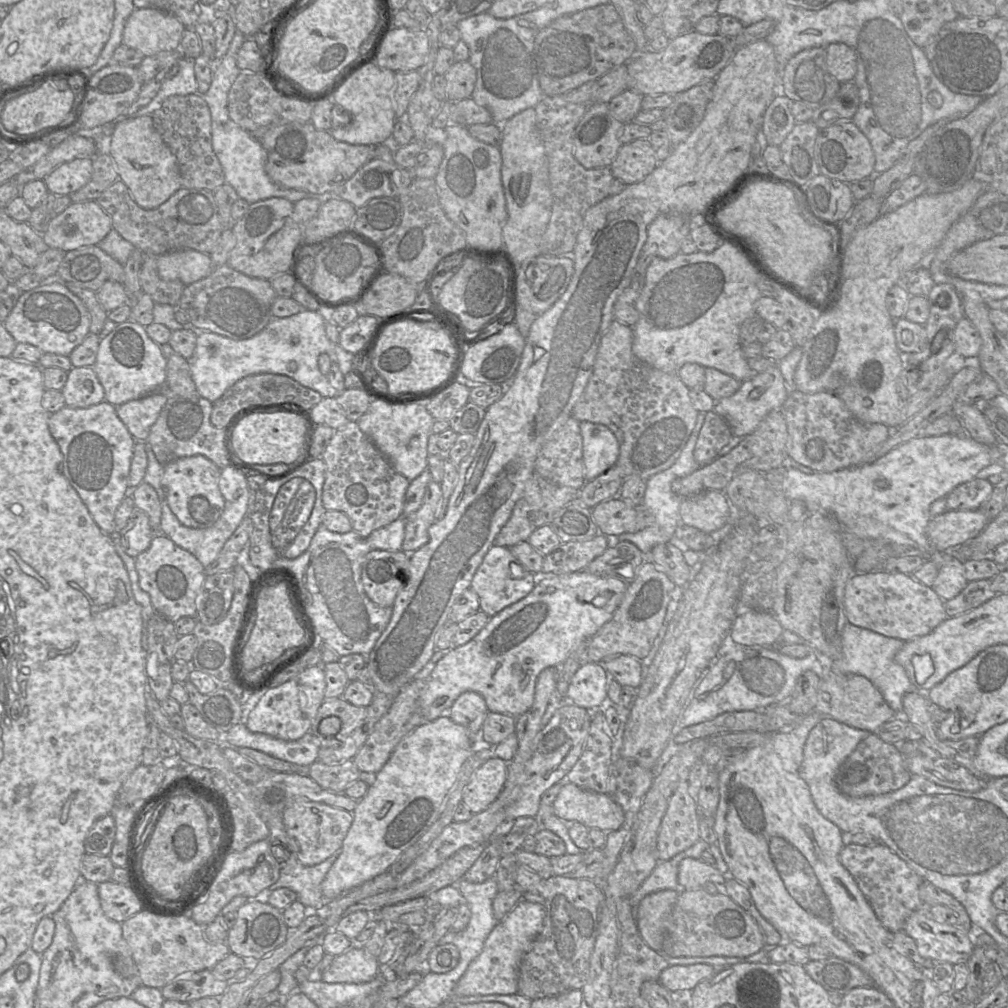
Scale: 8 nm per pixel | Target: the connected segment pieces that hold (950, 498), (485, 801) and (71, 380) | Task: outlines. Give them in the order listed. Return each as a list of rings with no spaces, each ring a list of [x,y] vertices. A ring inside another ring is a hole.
[[[974,478],[946,496],[947,510],[977,510],[991,496],[994,486],[987,479]]]
[[[494,756],[474,771],[462,793],[462,803],[472,814],[483,812],[498,798],[507,779],[507,766]]]
[[[73,367],[68,371],[68,378],[61,389],[61,392],[65,399],[66,406],[70,408],[87,408],[98,403],[101,403],[105,400],[105,391],[103,386],[101,385],[97,375],[93,369],[93,367]],[[86,380],[91,380],[93,383],[92,390],[88,390],[84,382]]]

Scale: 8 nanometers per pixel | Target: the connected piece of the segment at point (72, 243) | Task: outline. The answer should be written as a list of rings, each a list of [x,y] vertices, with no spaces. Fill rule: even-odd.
[[[95,201],[71,203],[43,233],[49,248],[71,251],[97,245],[112,229],[112,219]]]

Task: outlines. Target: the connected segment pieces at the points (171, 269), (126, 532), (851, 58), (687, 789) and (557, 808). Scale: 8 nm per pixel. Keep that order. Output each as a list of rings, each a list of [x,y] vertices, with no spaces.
[[[183,249],[158,255],[157,268],[163,280],[181,281],[187,286],[207,277],[215,267],[207,253]]]
[[[135,507],[126,526],[120,531],[120,540],[125,552],[135,559],[149,548],[155,534],[156,532],[152,529],[147,514]]]
[[[832,43],[826,47],[826,64],[830,74],[840,83],[852,81],[857,73],[856,53],[844,43]]]
[[[680,780],[669,800],[659,828],[658,859],[669,860],[699,840],[699,808],[696,795],[687,780]]]
[[[568,781],[564,782],[552,807],[554,815],[562,821],[577,821],[589,829],[598,828],[606,833],[620,829],[625,821],[621,806],[610,795],[583,789]]]

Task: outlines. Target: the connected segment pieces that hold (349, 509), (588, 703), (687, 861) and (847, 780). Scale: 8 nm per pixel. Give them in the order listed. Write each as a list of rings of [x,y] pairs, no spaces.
[[[348,422],[335,430],[321,459],[326,464],[326,477],[322,491],[325,510],[345,513],[352,523],[352,530],[361,536],[384,527],[403,516],[404,500],[410,481],[398,473],[361,431],[357,422]]]
[[[585,661],[570,680],[566,700],[589,711],[607,704],[608,681],[601,663]]]
[[[686,857],[680,862],[678,884],[681,890],[702,889],[709,881],[717,886],[719,892],[724,892],[725,879],[715,866],[691,857]]]
[[[870,733],[840,766],[835,783],[844,795],[859,798],[896,791],[905,786],[911,776],[899,746],[883,741],[877,733]]]

